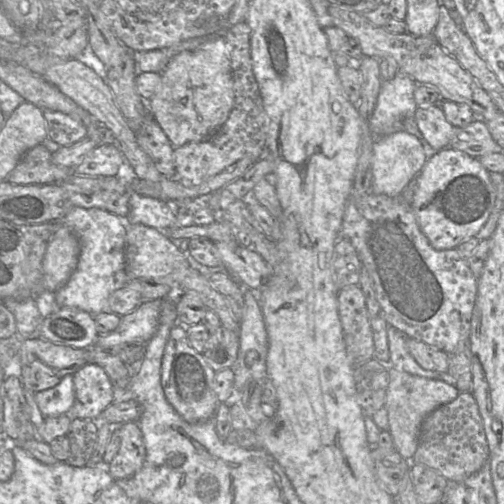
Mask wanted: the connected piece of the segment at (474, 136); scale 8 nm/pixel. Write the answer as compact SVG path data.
M478 118L464 127L453 126L450 147L465 152L474 158L501 151L486 123Z

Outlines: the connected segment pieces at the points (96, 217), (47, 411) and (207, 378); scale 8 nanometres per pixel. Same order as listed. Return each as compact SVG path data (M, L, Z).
M73 207L56 226L68 227L78 238L79 256L75 270L64 286L54 292L54 298L57 306L72 307L88 312L95 316L108 310L108 298L112 292L125 286L129 281L129 275L126 268L125 247L126 232L128 225L126 219L120 219L117 215L100 208L82 208Z
M66 375L56 386L35 393L36 404L45 417L70 414L74 399L73 375Z
M177 323L169 334L161 364L161 385L168 403L188 423L196 424L214 417L219 401L213 389L215 371L204 356L190 345L186 327Z

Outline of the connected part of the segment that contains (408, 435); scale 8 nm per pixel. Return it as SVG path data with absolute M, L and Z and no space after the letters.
M389 366L389 383L384 407L388 413L389 432L394 448L403 458L408 461L413 458L424 418L439 406L452 402L459 393L455 385L399 371Z

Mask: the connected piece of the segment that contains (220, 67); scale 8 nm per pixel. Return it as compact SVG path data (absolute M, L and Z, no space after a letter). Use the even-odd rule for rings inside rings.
M224 36L194 51L175 55L162 71L160 85L147 105L175 148L213 136L226 122L234 105L231 63L226 55Z

